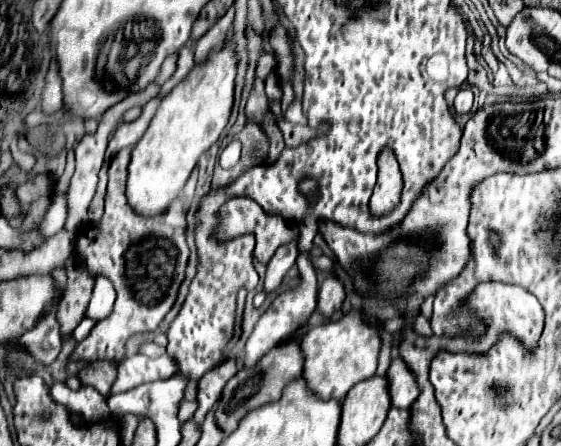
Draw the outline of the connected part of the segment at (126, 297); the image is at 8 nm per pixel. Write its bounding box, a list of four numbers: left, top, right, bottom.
[74,147,190,361]

